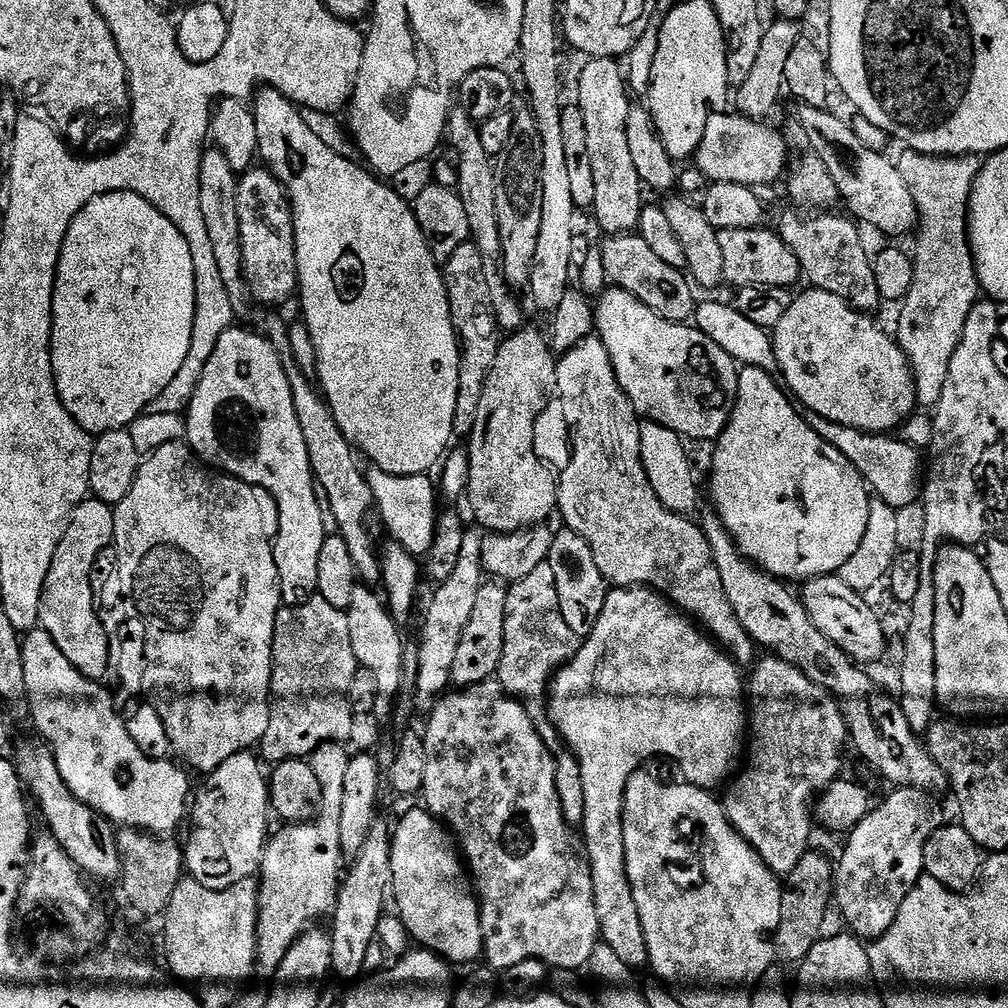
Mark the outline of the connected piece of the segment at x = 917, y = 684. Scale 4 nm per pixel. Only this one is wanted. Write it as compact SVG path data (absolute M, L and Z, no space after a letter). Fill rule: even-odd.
M935 547L923 550L920 557L921 585L910 603L913 617L904 637L905 661L901 664L901 688L898 699L910 726L917 734L927 733L938 716L936 703L936 663L934 662L934 614L936 613L936 587L932 570L936 567Z

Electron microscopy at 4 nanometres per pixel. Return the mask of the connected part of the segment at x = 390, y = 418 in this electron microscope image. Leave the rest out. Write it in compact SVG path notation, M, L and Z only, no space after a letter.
M264 86L255 93L254 111L256 113L256 125L258 126L258 146L260 147L258 156L261 161L266 165L269 172L274 173L281 184L284 185L284 191L288 194L290 201L290 207L292 209L292 235L296 237L296 279L298 281L298 300L300 296L300 308L304 311L304 317L302 317L303 323L307 325L308 332L313 338L314 350L317 352L317 362L315 368L315 375L320 376L319 387L322 389L322 395L325 400L328 401L330 410L334 414L334 418L338 422L338 426L342 430L342 434L353 444L361 453L365 452L366 455L372 459L371 463L377 468L386 470L390 474L398 474L399 476L423 476L429 470L441 463L442 457L449 451L450 445L453 443L452 440L452 427L456 424L456 403L460 400L460 364L462 365L462 345L456 334L456 326L452 323L452 315L450 314L450 302L448 301L448 295L446 294L446 286L444 285L444 274L441 265L436 259L436 255L432 253L432 247L426 242L426 238L422 234L422 230L418 226L416 221L416 213L413 205L402 199L395 190L390 187L387 183L381 182L367 167L361 166L359 168L355 163L355 159L347 156L340 156L334 150L330 150L330 146L326 146L326 142L322 142L322 138L318 138L318 134L314 134L314 130L310 130L310 126L306 126L304 121L304 112L301 111L297 105L293 104L292 101L281 94L278 90Z

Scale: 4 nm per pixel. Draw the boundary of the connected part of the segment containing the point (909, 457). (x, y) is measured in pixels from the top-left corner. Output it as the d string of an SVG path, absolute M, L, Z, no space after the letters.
M803 409L801 416L820 438L834 446L859 470L873 493L891 508L903 510L919 503L923 495L924 466L917 450L887 433L862 432L841 423L822 418L816 411Z

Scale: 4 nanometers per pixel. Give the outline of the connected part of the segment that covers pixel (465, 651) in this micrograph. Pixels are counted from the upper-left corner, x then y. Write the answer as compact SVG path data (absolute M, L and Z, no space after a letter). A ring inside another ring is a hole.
M481 583L478 599L474 601L474 610L470 613L470 622L466 622L466 630L462 630L462 642L458 642L458 651L454 658L452 684L457 689L472 688L475 684L493 679L499 673L502 662L502 646L506 634L507 597L508 588L503 583Z

